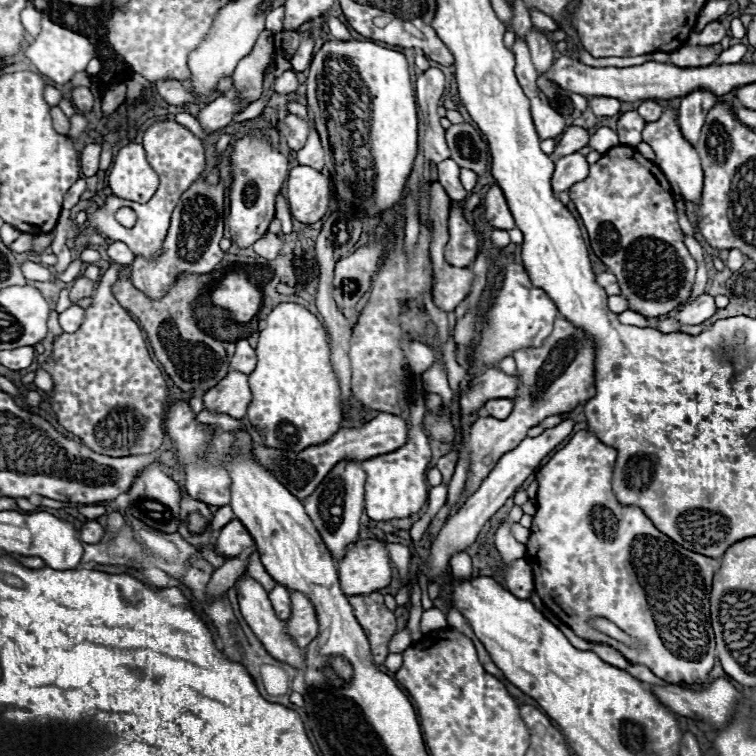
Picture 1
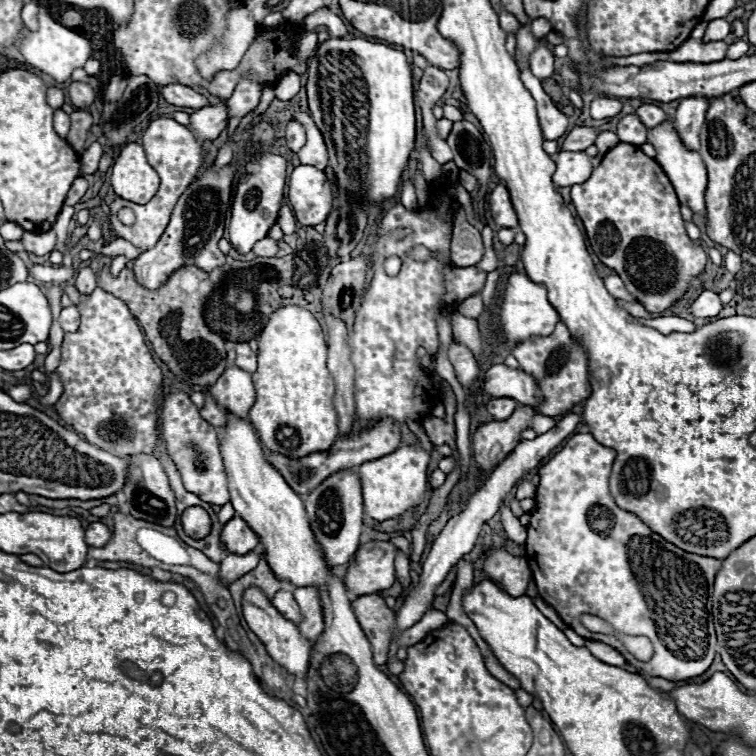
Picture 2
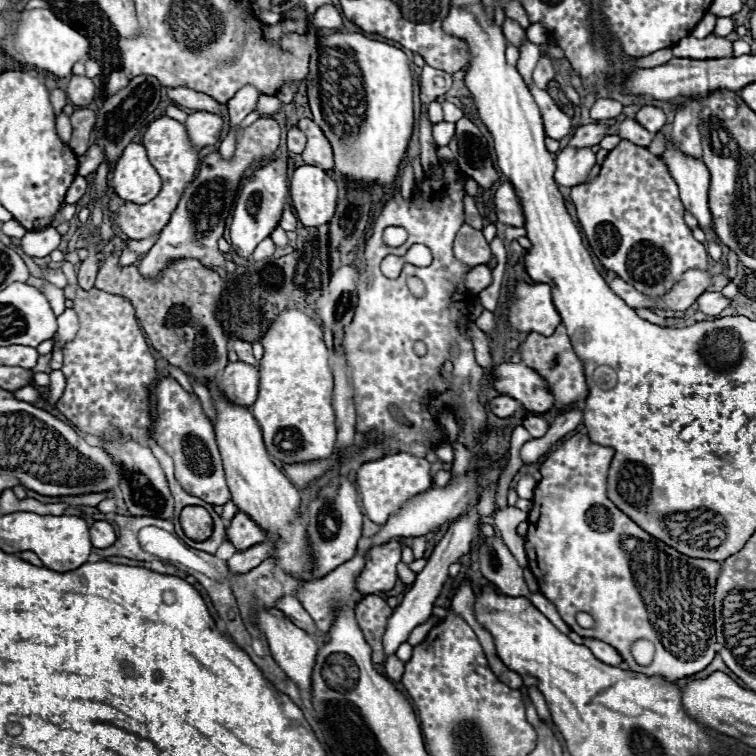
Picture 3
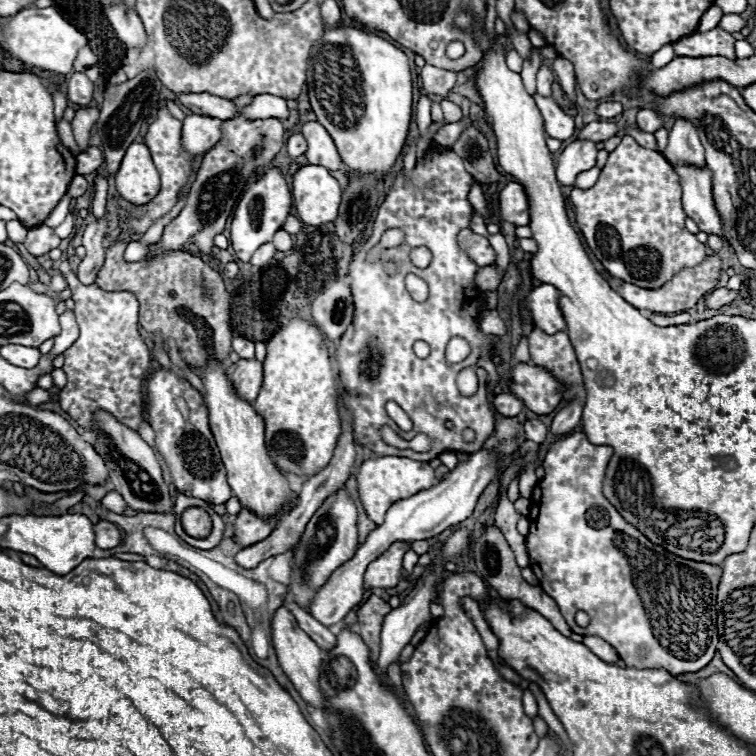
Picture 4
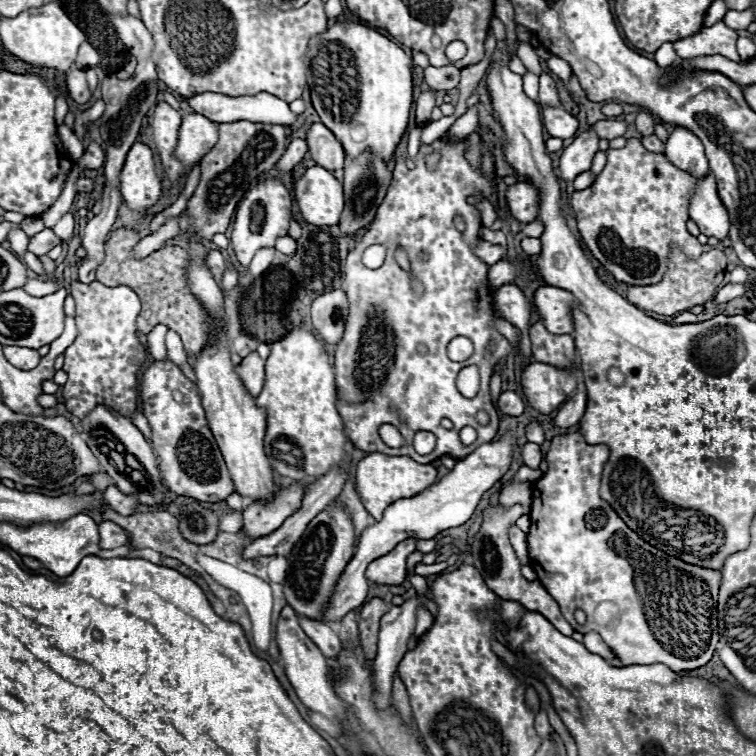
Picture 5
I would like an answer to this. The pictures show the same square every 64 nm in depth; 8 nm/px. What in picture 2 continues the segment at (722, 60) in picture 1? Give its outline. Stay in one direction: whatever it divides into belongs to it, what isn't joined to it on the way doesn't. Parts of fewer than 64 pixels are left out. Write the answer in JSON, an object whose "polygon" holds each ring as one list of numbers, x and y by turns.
{"polygon":[[740,40,740,42,734,42,730,44,730,48,726,50,726,60,734,60,734,56,744,56,748,52,748,42]]}

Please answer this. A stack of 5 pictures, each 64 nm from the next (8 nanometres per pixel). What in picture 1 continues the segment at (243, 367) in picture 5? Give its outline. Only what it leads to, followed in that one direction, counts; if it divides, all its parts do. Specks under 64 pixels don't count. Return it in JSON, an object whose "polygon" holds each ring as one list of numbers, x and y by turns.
{"polygon":[[228,372,226,378,222,378,214,388,210,388,204,396,204,410,226,414,230,418,244,418,246,408,252,400,250,388,248,388,248,376,242,372]]}

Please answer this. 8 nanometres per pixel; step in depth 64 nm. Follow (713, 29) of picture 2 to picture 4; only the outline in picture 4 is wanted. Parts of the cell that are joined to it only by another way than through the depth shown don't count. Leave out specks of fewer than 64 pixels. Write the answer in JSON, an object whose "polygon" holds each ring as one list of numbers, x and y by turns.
{"polygon":[[726,14,726,16,722,16,722,20,720,20,720,24,718,24,724,32,740,32,744,26,746,26,746,20,742,18,742,16,738,16,738,14]]}

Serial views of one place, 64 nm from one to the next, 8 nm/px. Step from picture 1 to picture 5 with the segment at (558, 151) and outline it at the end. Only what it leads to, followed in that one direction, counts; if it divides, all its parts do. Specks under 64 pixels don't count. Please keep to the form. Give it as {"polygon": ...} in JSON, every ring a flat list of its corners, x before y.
{"polygon":[[598,120,590,126,590,130,604,140,612,140,618,136,624,136,626,132,626,122,624,120]]}

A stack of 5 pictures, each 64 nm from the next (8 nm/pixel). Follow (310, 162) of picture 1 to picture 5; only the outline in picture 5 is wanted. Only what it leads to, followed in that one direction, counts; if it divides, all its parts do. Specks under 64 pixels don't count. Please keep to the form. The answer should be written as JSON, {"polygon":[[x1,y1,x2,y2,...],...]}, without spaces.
{"polygon":[[314,122,306,130,306,142,310,158,328,170,340,170,344,166,344,150,334,134,322,124]]}

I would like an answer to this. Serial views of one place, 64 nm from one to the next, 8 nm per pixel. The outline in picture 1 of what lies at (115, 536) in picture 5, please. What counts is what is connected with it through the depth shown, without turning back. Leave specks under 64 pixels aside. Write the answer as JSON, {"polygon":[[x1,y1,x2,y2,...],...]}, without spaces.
{"polygon":[[90,520,90,522,86,522,86,524,80,528,80,538,82,538,82,542,86,542,86,544,96,544,96,542,100,542,102,534,104,534,104,528,102,528,96,520]]}

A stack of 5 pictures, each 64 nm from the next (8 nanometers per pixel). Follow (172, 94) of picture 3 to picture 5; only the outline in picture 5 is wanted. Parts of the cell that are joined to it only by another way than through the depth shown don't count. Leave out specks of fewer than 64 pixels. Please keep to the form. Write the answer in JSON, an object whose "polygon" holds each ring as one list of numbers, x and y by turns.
{"polygon":[[214,92,194,94,186,98,194,112,210,118,212,122,234,122,250,120,262,124,282,124,290,126,296,120,296,114,288,108,288,102,260,92,256,96,224,96]]}

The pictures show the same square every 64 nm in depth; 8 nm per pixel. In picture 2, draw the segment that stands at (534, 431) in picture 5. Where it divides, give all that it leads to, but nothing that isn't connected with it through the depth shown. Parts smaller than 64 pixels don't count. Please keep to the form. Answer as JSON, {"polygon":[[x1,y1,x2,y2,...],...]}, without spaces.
{"polygon":[[534,416,532,418,532,430,536,430,538,434,548,432,550,428,554,428,554,424,556,424,556,420,550,416]]}

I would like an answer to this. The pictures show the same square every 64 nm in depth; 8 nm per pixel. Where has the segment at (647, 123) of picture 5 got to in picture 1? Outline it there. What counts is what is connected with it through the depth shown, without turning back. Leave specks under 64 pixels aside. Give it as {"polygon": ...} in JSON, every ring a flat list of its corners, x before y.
{"polygon":[[644,100,644,102,638,106,636,112,638,112,646,122,654,122,654,120,660,118,662,106,660,106,658,102,654,102,654,100]]}

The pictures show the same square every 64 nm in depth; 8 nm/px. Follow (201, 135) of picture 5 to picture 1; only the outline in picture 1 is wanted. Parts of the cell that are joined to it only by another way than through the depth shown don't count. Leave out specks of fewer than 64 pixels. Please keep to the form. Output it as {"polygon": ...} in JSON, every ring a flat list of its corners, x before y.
{"polygon":[[232,86,228,92,220,94,214,102,206,104,204,110,196,118,206,132,216,132,216,130,228,126,238,112,240,112,238,90]]}

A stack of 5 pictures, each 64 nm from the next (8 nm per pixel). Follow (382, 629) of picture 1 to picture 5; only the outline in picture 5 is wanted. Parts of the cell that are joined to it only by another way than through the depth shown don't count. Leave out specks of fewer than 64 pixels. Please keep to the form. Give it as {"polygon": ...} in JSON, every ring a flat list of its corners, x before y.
{"polygon":[[372,598,370,602,366,602,360,610,360,622,358,622,358,630,360,630,360,644,364,648,366,660,374,660,376,658,376,642,378,642,378,628,380,628,380,618,390,610,390,606,380,600,380,598]]}

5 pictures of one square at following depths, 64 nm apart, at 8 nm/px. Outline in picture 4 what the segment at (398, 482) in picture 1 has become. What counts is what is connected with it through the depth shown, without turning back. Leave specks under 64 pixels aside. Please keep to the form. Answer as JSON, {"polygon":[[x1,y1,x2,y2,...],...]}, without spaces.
{"polygon":[[378,456,372,460,366,460,360,466,360,472,356,476,358,480,358,494,364,506,364,512,368,518,376,524,382,524,388,508,404,498,410,498,418,494,420,490,426,490,434,486,434,468,428,462,416,462,406,456]]}

